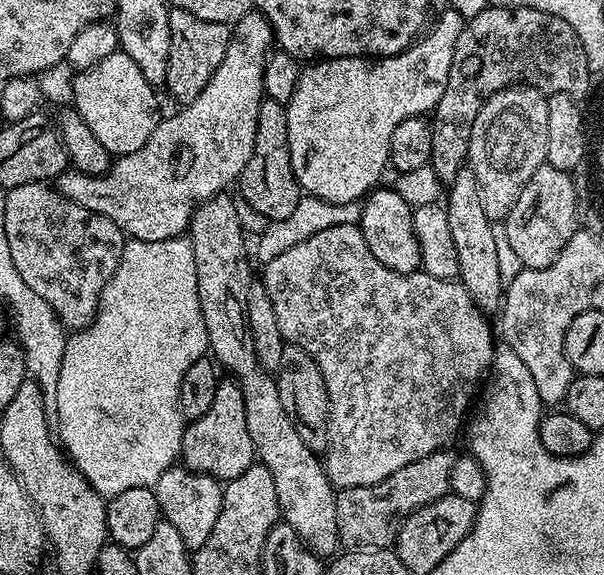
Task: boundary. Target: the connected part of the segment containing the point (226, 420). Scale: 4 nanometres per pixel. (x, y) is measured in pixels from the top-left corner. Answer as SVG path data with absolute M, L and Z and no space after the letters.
M221 380L218 392L214 392L214 404L210 404L210 412L201 418L191 419L185 425L180 458L188 469L198 474L209 474L224 484L242 476L242 472L254 464L256 449L250 440L250 431L246 428L242 388L235 380Z

